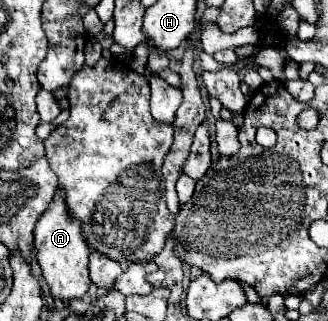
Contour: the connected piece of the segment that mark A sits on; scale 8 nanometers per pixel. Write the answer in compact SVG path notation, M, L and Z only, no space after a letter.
M57 189L57 195L53 203L47 207L47 211L39 217L35 225L35 247L37 247L37 259L39 267L43 271L43 277L47 285L51 287L51 295L59 301L69 301L73 297L81 297L87 293L91 279L87 271L87 257L91 249L87 247L87 241L83 239L81 227L77 219L71 219L67 211L67 203L63 201L63 191Z

